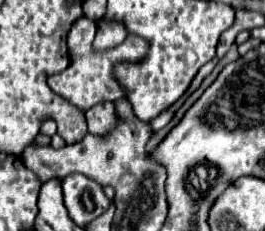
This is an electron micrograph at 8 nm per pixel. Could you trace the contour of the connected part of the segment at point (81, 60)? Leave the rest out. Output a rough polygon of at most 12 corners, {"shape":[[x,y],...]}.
{"shape":[[94,21],[68,35],[70,67],[48,79],[82,111],[126,97],[114,67],[140,63],[148,43],[128,35],[94,51]]}

